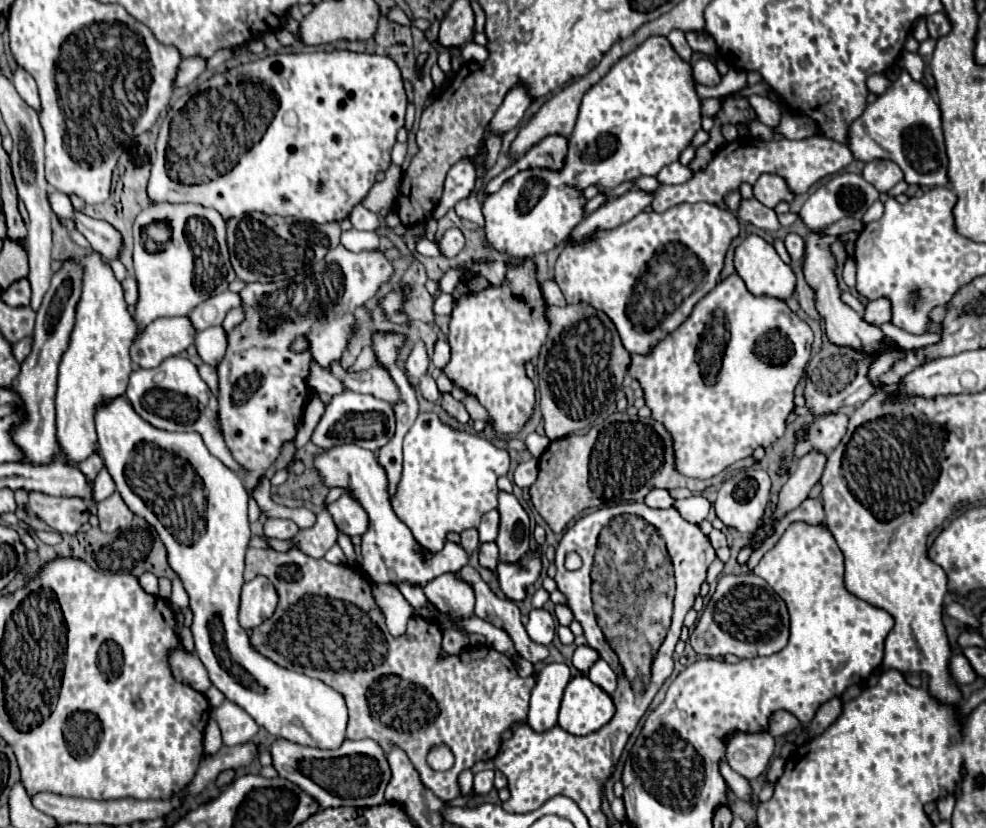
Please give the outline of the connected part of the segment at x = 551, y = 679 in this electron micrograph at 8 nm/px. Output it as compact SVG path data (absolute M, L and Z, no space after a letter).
M551 663L539 669L535 687L531 691L531 705L527 715L527 723L531 725L531 729L547 731L557 725L559 703L569 679L571 673L565 663Z

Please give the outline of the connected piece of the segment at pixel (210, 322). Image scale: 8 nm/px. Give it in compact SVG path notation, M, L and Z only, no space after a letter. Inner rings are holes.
M225 291L225 293L219 293L219 295L213 295L211 299L203 301L201 305L197 305L187 317L195 329L195 333L207 329L207 327L213 327L213 325L221 325L227 311L233 309L233 307L239 307L241 305L241 297L239 293L231 293L231 291Z

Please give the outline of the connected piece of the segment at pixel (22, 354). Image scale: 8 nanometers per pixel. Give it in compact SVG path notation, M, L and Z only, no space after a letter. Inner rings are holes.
M25 337L23 341L13 343L11 345L11 351L13 351L13 357L21 363L27 357L27 353L31 353L31 337Z

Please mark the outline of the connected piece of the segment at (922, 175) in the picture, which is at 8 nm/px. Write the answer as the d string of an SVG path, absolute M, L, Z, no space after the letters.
M903 71L885 93L869 103L861 117L857 117L847 131L847 145L857 161L869 163L873 159L895 161L909 185L947 185L947 155L941 131L941 111L933 101L929 89L921 81L913 81Z

